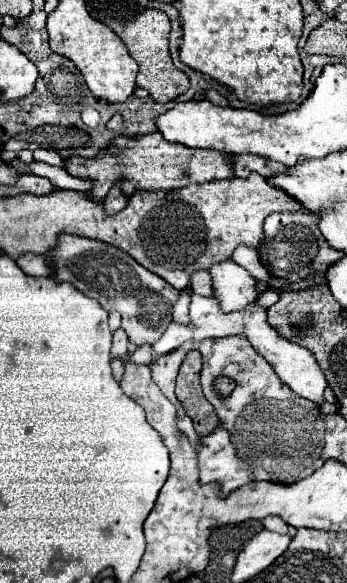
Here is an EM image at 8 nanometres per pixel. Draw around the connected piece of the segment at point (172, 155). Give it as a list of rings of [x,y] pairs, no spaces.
[[[151,133],[143,137],[117,137],[103,155],[97,155],[95,159],[83,159],[83,157],[71,157],[65,161],[67,171],[75,177],[83,179],[95,179],[95,187],[91,189],[93,199],[105,199],[107,191],[113,187],[115,181],[125,179],[125,195],[131,195],[141,189],[161,189],[161,191],[171,191],[171,189],[181,189],[191,183],[205,183],[205,181],[219,181],[219,179],[229,179],[231,175],[231,165],[227,163],[227,157],[221,151],[213,149],[191,149],[179,143],[169,143],[163,139],[163,135]]]

